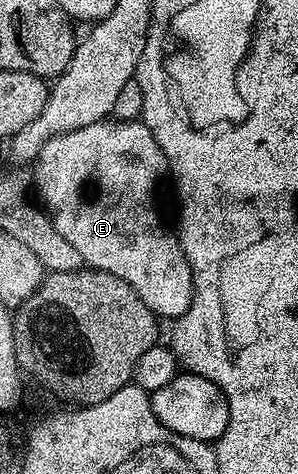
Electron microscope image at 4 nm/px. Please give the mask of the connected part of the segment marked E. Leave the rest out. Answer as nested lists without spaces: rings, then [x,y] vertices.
[[[106,120],[104,122],[96,122],[95,124],[87,124],[87,128],[75,128],[75,132],[67,132],[47,140],[43,144],[43,148],[39,152],[32,170],[33,178],[37,181],[37,190],[41,193],[42,199],[40,198],[40,201],[43,203],[49,217],[53,219],[53,226],[79,251],[81,261],[86,267],[102,270],[111,276],[119,276],[119,280],[131,284],[135,296],[139,296],[139,300],[143,300],[143,304],[147,304],[147,308],[153,314],[156,314],[158,319],[165,320],[165,318],[169,318],[168,320],[176,320],[183,317],[193,299],[193,273],[191,272],[191,264],[181,247],[180,237],[174,231],[172,234],[161,223],[161,218],[157,215],[156,208],[153,207],[152,190],[156,188],[157,181],[161,178],[161,173],[166,173],[167,163],[163,152],[159,148],[159,144],[155,140],[155,136],[151,132],[151,128],[147,128],[145,123],[140,120],[131,122]]]

